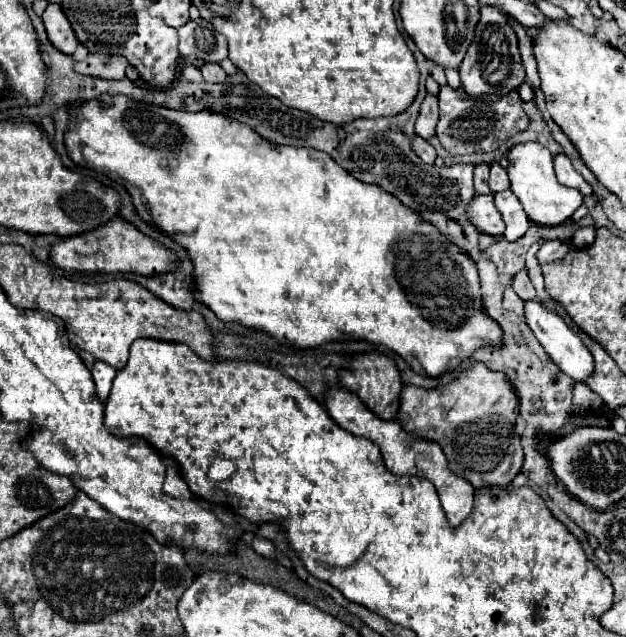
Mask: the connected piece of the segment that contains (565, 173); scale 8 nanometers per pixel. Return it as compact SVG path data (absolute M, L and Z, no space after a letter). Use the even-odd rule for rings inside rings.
M557 154L555 156L555 174L557 174L557 180L563 184L563 186L571 186L575 190L579 190L583 196L591 194L591 186L583 180L583 176L571 166L571 160L565 156L565 154Z

